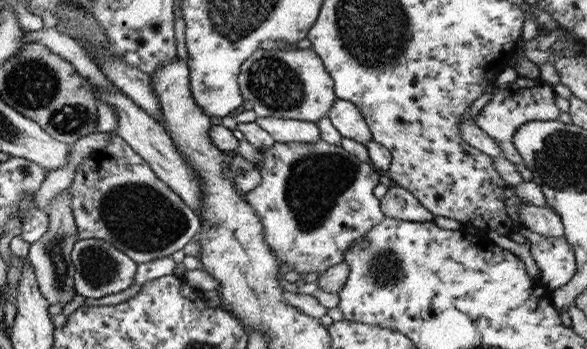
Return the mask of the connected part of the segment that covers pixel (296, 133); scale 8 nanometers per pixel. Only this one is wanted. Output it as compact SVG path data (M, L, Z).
M257 117L254 122L273 142L311 144L320 139L316 123L275 117Z

